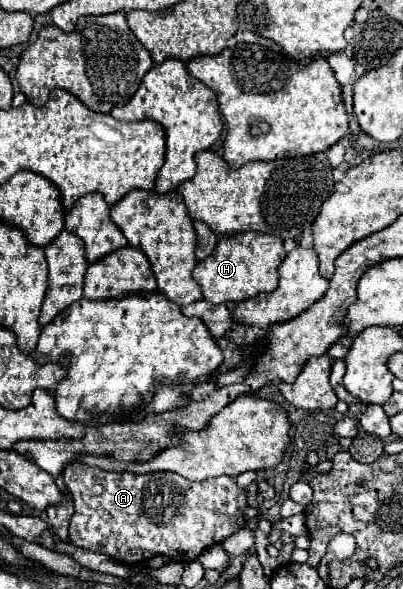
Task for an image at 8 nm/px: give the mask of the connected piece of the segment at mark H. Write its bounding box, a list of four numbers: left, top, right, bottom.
[192,232,284,304]

